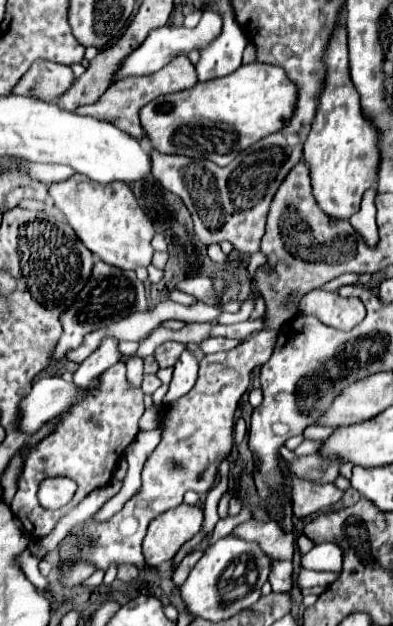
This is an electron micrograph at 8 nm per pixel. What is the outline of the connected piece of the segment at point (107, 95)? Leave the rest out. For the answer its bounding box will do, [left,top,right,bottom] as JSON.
[74,55,198,139]

